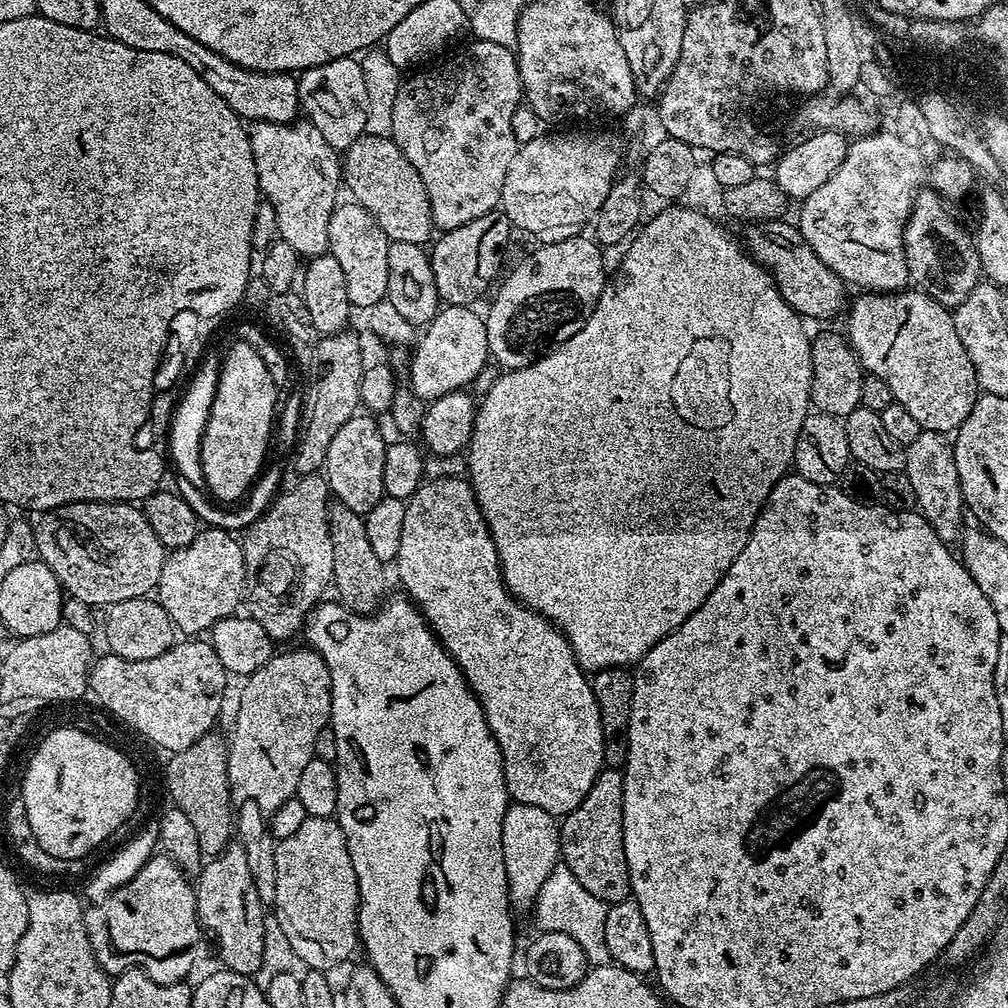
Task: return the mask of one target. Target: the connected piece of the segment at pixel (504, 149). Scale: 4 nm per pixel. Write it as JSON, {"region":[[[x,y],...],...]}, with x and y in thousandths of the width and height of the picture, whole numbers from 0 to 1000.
{"region":[[[469,39],[467,43],[445,60],[433,62],[438,63],[430,63],[420,69],[410,70],[406,74],[410,75],[398,82],[395,97],[391,97],[388,137],[418,174],[426,193],[430,223],[437,228],[470,220],[470,216],[478,216],[478,212],[495,203],[502,171],[514,148],[507,124],[512,107],[518,103],[512,53],[502,46],[494,46],[494,42]]]}

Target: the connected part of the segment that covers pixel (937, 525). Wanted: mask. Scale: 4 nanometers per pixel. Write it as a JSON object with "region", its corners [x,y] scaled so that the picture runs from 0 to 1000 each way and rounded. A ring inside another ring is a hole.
{"region":[[[916,427],[897,445],[899,462],[897,468],[903,474],[909,491],[908,503],[913,511],[925,517],[927,530],[938,538],[944,538],[953,531],[954,521],[948,515],[957,507],[954,482],[950,478],[950,462],[946,458],[945,438],[935,429],[918,429]]]}

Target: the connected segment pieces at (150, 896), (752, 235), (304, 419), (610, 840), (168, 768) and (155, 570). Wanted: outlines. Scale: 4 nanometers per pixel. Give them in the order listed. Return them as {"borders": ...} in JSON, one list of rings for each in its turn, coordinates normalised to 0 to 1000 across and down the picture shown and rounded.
{"borders":[[[[165,847],[148,848],[146,855],[124,878],[114,882],[103,894],[84,900],[83,918],[85,919],[85,927],[89,931],[89,938],[93,942],[96,954],[108,966],[118,966],[125,963],[126,960],[139,960],[153,974],[158,976],[177,976],[184,971],[183,967],[194,956],[194,939],[198,937],[198,925],[200,926],[200,918],[194,902],[194,883],[191,874]]],[[[765,218],[741,223],[737,227],[739,230],[736,238],[743,255],[761,267],[776,296],[780,296],[780,300],[795,315],[803,318],[821,317],[832,310],[834,313],[839,306],[837,277],[827,272],[827,268],[823,268],[823,264],[819,264],[819,260],[815,260],[815,256],[812,256],[808,248],[804,248],[793,225],[789,221],[782,221],[778,218]]],[[[349,327],[333,329],[330,333],[318,332],[313,338],[313,361],[317,366],[313,369],[313,374],[310,377],[310,386],[306,389],[306,402],[298,409],[298,438],[294,440],[294,464],[298,472],[309,472],[316,469],[323,458],[323,448],[327,446],[327,438],[331,436],[331,431],[347,419],[349,413],[354,412],[357,400],[357,380],[359,371],[363,364],[361,349],[357,346],[357,337],[349,330]]],[[[598,761],[589,772],[589,780],[577,792],[577,796],[570,802],[564,810],[559,811],[555,814],[556,819],[556,853],[563,860],[565,867],[577,875],[589,891],[593,891],[597,896],[605,898],[612,897],[624,892],[627,888],[625,879],[625,867],[621,859],[621,843],[619,842],[619,832],[617,831],[617,796],[619,795],[619,768],[614,762]]],[[[214,724],[206,726],[196,732],[192,740],[185,740],[185,744],[170,747],[161,768],[162,773],[170,779],[171,787],[174,787],[181,808],[187,806],[187,810],[190,811],[194,825],[197,825],[198,844],[206,851],[223,845],[232,833],[232,787],[226,775],[226,738],[223,731],[221,734],[216,727]]],[[[109,496],[69,498],[43,509],[34,521],[35,551],[50,562],[50,565],[54,565],[61,584],[72,595],[106,601],[113,597],[125,597],[125,593],[146,591],[154,584],[161,569],[165,545],[134,499]]]]}

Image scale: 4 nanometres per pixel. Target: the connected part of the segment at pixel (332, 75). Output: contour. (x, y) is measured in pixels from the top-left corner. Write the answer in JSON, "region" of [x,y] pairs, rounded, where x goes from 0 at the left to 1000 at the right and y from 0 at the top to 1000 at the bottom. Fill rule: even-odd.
{"region":[[[340,56],[319,65],[306,67],[296,77],[299,108],[307,122],[318,130],[319,137],[334,151],[341,151],[362,132],[366,113],[363,77],[356,59]]]}

